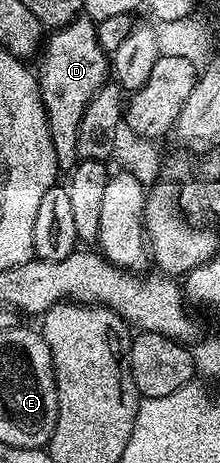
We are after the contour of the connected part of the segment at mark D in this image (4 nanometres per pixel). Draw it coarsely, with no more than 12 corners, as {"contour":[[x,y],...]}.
{"contour":[[90,17],[52,30],[37,87],[57,168],[75,139],[111,57]]}

